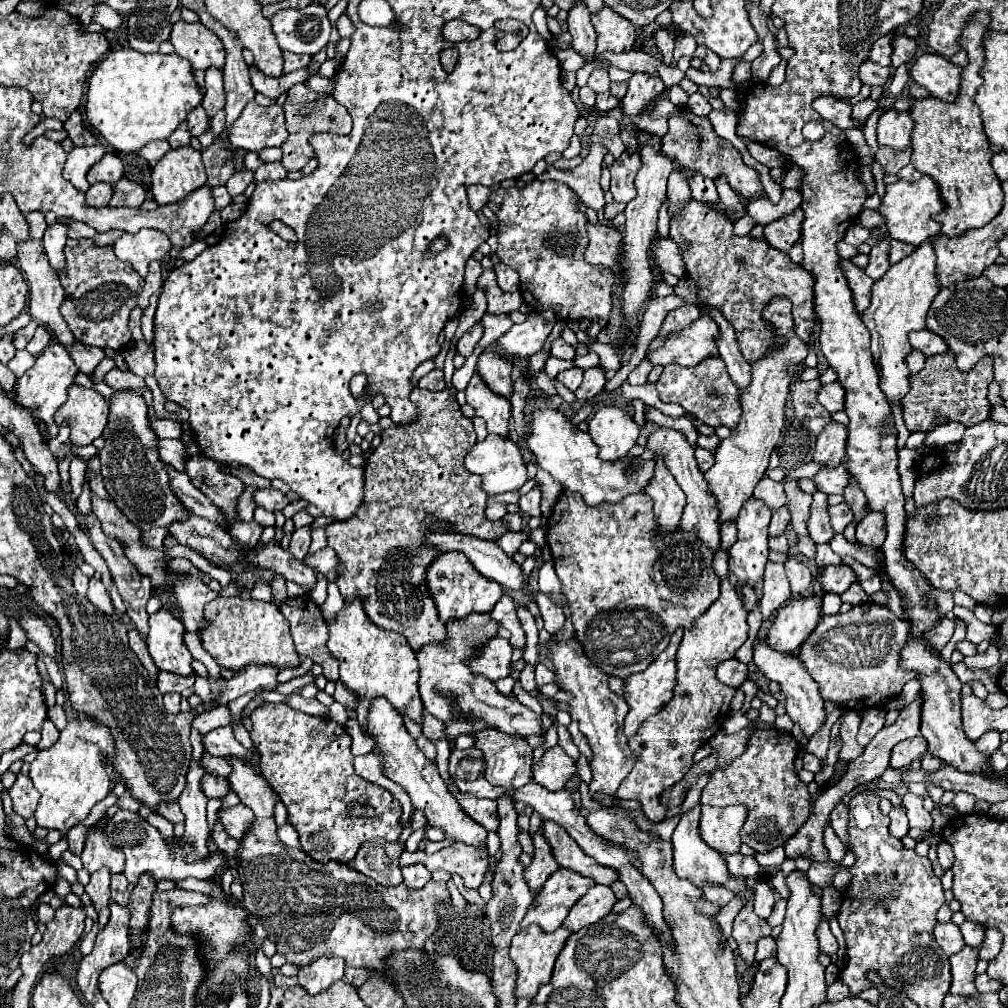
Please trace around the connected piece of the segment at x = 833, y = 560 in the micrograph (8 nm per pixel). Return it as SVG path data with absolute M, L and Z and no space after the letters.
M819 544L815 554L815 564L827 566L827 564L843 564L843 560L829 548L829 544Z

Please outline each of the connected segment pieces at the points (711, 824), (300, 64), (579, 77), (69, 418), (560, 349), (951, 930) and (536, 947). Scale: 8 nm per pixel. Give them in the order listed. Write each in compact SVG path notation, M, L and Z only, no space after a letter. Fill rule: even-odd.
M741 804L715 808L701 806L701 838L721 854L739 852L741 838L739 830L745 824L747 810Z
M283 52L283 58L285 58L285 72L295 72L299 68L305 68L309 64L309 56L307 54L289 54L289 52Z
M594 60L583 66L583 68L580 68L576 72L576 84L579 88L586 85L587 79L590 76L591 72L595 69L595 67L600 67L607 70L609 64L607 61Z
M69 386L67 402L57 410L55 422L67 422L71 428L73 446L87 446L99 438L107 426L109 404L93 388Z
M557 338L551 346L551 356L555 358L563 358L563 360L573 360L575 358L575 348L569 346L563 338Z
M953 922L937 924L937 926L935 926L935 930L933 930L933 934L935 934L937 944L943 948L943 952L945 952L947 956L953 956L953 954L961 952L961 950L963 950L963 946L965 946L963 936L961 936L959 928L957 928Z
M531 924L531 926L527 926L525 930L521 930L521 932L517 932L515 934L515 938L513 938L513 942L511 942L511 960L513 960L513 964L515 964L515 968L517 968L517 980L515 980L515 998L533 998L535 994L537 994L537 990L539 990L539 986L541 984L547 984L549 980L551 980L551 972L553 972L553 964L555 964L555 958L557 958L557 954L561 952L561 948L563 948L563 944L565 944L565 940L569 938L569 934L571 934L571 930L567 930L567 928L557 928L555 932L551 932L551 934L547 934L547 932L543 932L539 926L535 926L535 924Z

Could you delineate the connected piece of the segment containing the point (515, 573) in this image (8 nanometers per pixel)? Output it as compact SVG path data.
M433 532L429 534L429 538L425 538L423 546L435 548L439 552L459 550L469 558L475 570L485 578L499 582L507 590L523 588L525 576L521 566L513 564L511 558L493 542L485 542L481 538L469 538L457 532Z

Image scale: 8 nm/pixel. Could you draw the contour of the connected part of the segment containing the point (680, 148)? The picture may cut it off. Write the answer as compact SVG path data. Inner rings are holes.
M663 94L661 98L657 98L657 102L653 102L653 110L647 112L651 118L661 118L661 116L667 116L667 122L669 122L669 130L667 134L661 138L661 152L667 154L673 162L677 162L683 170L691 172L691 174L703 174L711 180L717 180L721 176L727 178L729 186L743 198L751 200L751 198L761 198L765 196L765 190L763 190L763 184L759 180L759 172L751 166L747 166L743 160L741 160L741 154L739 150L725 138L717 136L709 118L699 118L695 116L693 112L687 112L683 114L683 110L679 106L675 106L667 94Z

